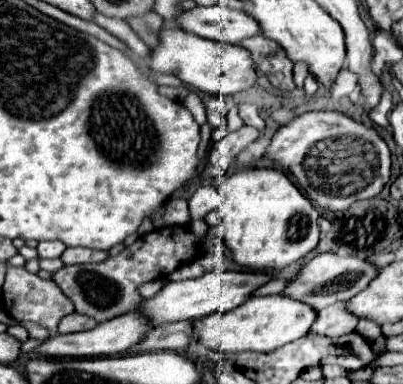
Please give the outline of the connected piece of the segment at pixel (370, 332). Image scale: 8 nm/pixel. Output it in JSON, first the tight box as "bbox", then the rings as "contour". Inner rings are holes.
{"bbox":[356,319,382,341],"contour":[[[368,319],[359,320],[356,327],[356,332],[362,336],[365,336],[365,338],[369,339],[369,341],[373,341],[382,334],[381,327]]]}

